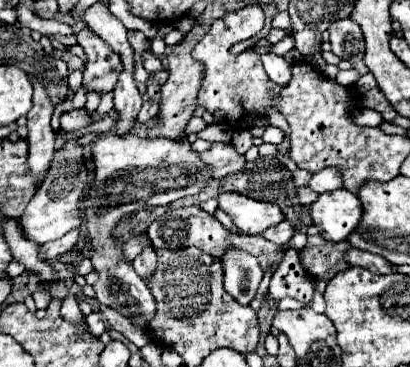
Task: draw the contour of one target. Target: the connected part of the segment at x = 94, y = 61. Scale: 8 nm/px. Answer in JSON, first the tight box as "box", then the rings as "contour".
{"box":[79,29,123,95],"contour":[[[83,29],[79,35],[79,45],[85,49],[87,65],[83,71],[85,91],[97,91],[99,95],[113,91],[119,73],[123,71],[123,61],[103,39],[95,37],[89,29]]]}

